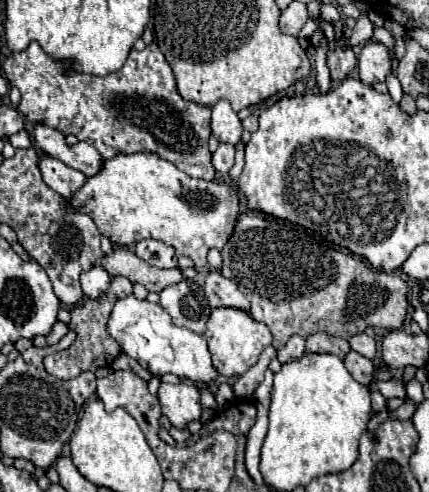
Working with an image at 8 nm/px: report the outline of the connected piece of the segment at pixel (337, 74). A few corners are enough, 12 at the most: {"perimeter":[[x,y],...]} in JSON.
{"perimeter":[[330,48],[332,80],[344,80],[356,66],[352,48]]}

